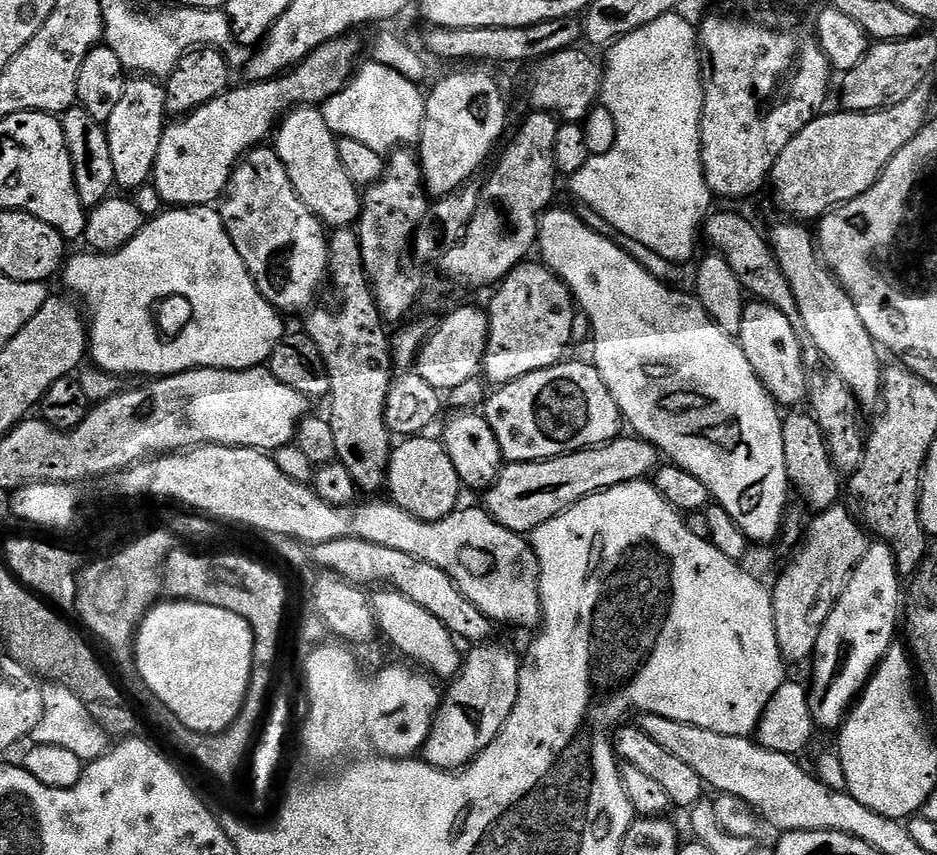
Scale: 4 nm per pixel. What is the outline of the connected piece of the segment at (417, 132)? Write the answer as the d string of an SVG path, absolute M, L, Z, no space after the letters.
M371 62L361 63L353 71L351 80L344 88L338 90L329 100L324 101L322 111L326 126L338 138L362 142L362 146L370 146L370 150L381 154L391 154L397 148L412 146L417 143L422 134L422 122L424 121L425 93L420 93L421 85L414 80L402 78L398 70L390 70L390 66L373 64Z

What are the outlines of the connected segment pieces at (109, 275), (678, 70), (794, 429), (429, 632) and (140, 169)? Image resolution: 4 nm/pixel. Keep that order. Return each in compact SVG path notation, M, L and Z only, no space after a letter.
M169 207L167 210L161 211L159 216L151 217L145 222L142 230L138 230L138 234L134 234L134 238L130 238L130 242L126 242L126 246L122 246L118 251L94 252L84 250L81 256L76 256L71 260L72 257L62 268L64 284L73 292L71 295L79 301L86 313L91 363L100 370L108 372L110 376L117 378L123 378L123 376L159 378L173 376L179 372L192 372L196 368L221 368L231 372L241 372L247 368L259 368L267 365L274 346L278 346L278 342L283 340L286 335L286 329L284 329L285 317L258 290L250 270L246 270L246 262L242 262L242 254L238 254L238 250L234 250L234 242L230 242L230 234L226 234L226 226L215 207Z
M679 11L668 12L662 18L654 18L646 26L626 34L621 40L616 41L607 49L608 57L602 60L602 79L600 81L600 100L603 107L614 114L614 126L616 127L616 137L614 146L601 156L589 156L586 166L578 170L570 178L572 192L588 208L593 208L610 227L613 233L621 232L624 240L642 242L642 246L648 246L662 258L673 262L685 262L696 252L696 236L701 235L702 225L713 211L714 197L712 191L708 189L708 183L702 170L702 154L700 153L700 119L702 118L702 106L704 105L704 86L702 83L702 56L698 51L698 32L686 17L680 16Z
M792 410L783 417L782 450L786 450L786 470L791 487L804 499L813 513L819 514L839 505L840 488L842 492L842 478L836 471L836 463L832 461L826 438L822 434L822 426L818 426L816 419L804 410Z
M385 587L371 593L370 603L373 614L376 616L379 635L383 638L385 636L402 655L409 656L413 660L409 660L413 665L427 670L441 681L444 679L444 682L459 676L462 667L462 652L456 649L457 641L452 632L446 630L446 626L442 626L442 622L434 618L430 610L422 610L418 602L410 602L410 598L398 594L392 588Z
M152 78L125 79L122 99L118 101L114 114L110 114L106 127L110 142L110 159L114 161L116 188L135 190L149 183L154 162L158 158L158 146L162 142L166 127L163 87Z

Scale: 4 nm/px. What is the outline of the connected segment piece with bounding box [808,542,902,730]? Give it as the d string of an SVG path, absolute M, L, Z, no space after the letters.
M883 542L869 543L866 554L862 554L862 562L858 562L858 566L846 582L846 590L842 590L842 598L838 598L830 614L825 616L818 634L818 646L812 652L812 684L810 683L808 688L808 701L812 711L812 723L817 729L839 729L844 723L844 717L863 692L872 672L880 665L884 655L892 649L898 636L898 621L902 616L900 583L902 577L896 568L896 556L892 553L891 546Z

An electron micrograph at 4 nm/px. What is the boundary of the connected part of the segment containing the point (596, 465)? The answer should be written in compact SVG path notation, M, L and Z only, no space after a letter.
M621 434L609 444L568 452L565 456L521 464L505 463L498 478L483 493L482 504L499 524L506 526L506 530L530 534L538 526L550 522L550 518L561 516L567 508L595 492L610 490L626 482L648 480L661 464L662 453L650 442L635 434Z

